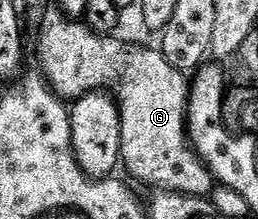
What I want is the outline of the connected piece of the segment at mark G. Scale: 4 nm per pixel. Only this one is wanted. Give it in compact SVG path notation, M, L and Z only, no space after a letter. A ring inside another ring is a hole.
M58 16L59 18L51 18L47 22L47 27L39 34L39 66L47 83L51 85L52 90L64 100L76 100L81 97L85 97L86 94L91 91L98 91L100 88L111 88L109 86L115 85L119 89L117 93L117 101L120 112L120 126L121 126L121 146L120 152L122 154L122 161L127 162L127 170L136 178L139 182L144 182L147 186L156 186L156 191L162 192L168 190L174 194L191 194L195 198L207 198L211 191L215 189L217 183L211 174L210 168L200 160L198 154L189 145L189 139L187 137L187 101L191 99L191 87L189 85L189 78L184 71L175 70L173 64L169 64L169 60L165 60L162 49L155 48L155 50L146 50L143 46L131 46L127 50L127 46L123 42L118 42L118 37L104 36L101 34L95 34L88 28L86 22L82 20L76 20L68 18L66 16Z

